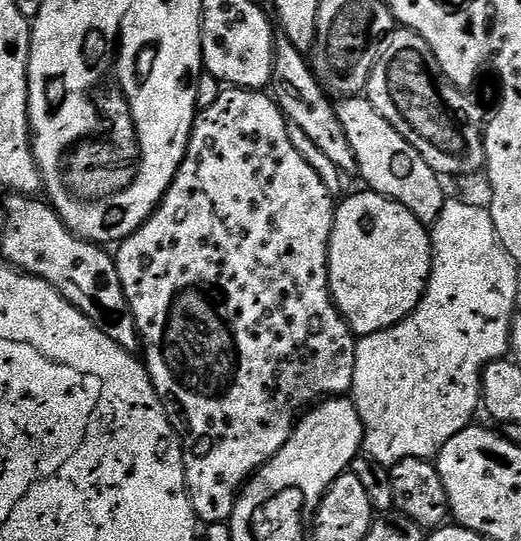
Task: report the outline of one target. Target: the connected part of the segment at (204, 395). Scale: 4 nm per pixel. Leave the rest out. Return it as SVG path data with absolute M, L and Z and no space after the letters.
M227 87L212 106L197 113L186 157L162 203L116 248L120 286L124 286L136 322L140 356L156 394L174 419L184 453L186 489L190 492L194 515L203 525L229 521L246 481L288 442L300 413L323 398L338 398L349 393L354 377L356 337L338 312L330 292L330 235L334 229L336 200L330 197L330 188L322 181L321 174L302 157L290 132L291 125L278 109L273 95L262 90Z

